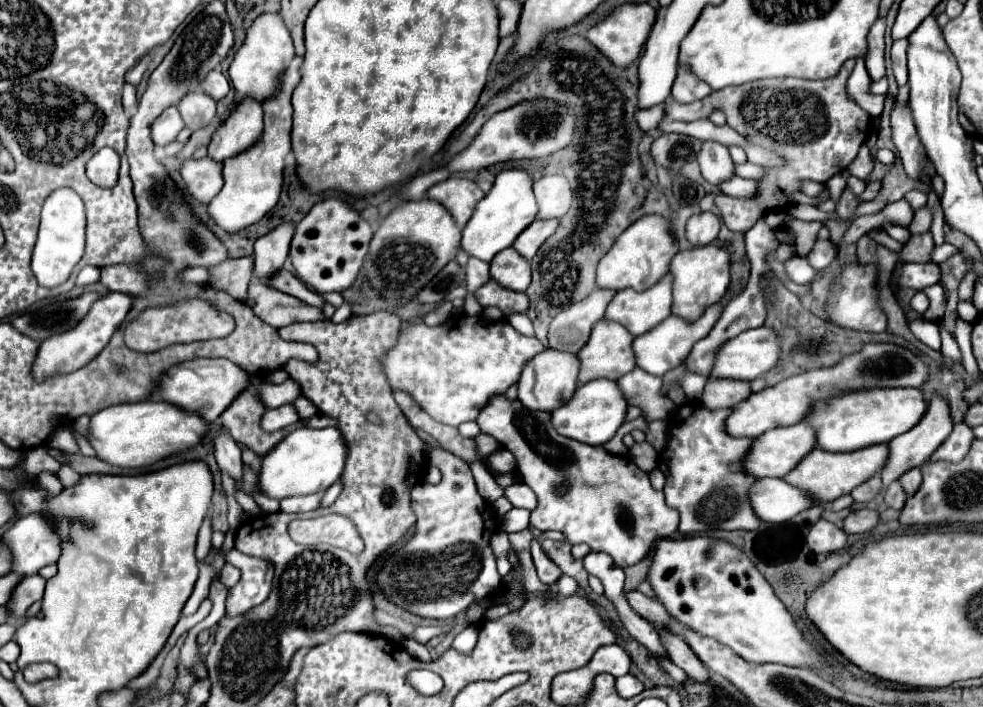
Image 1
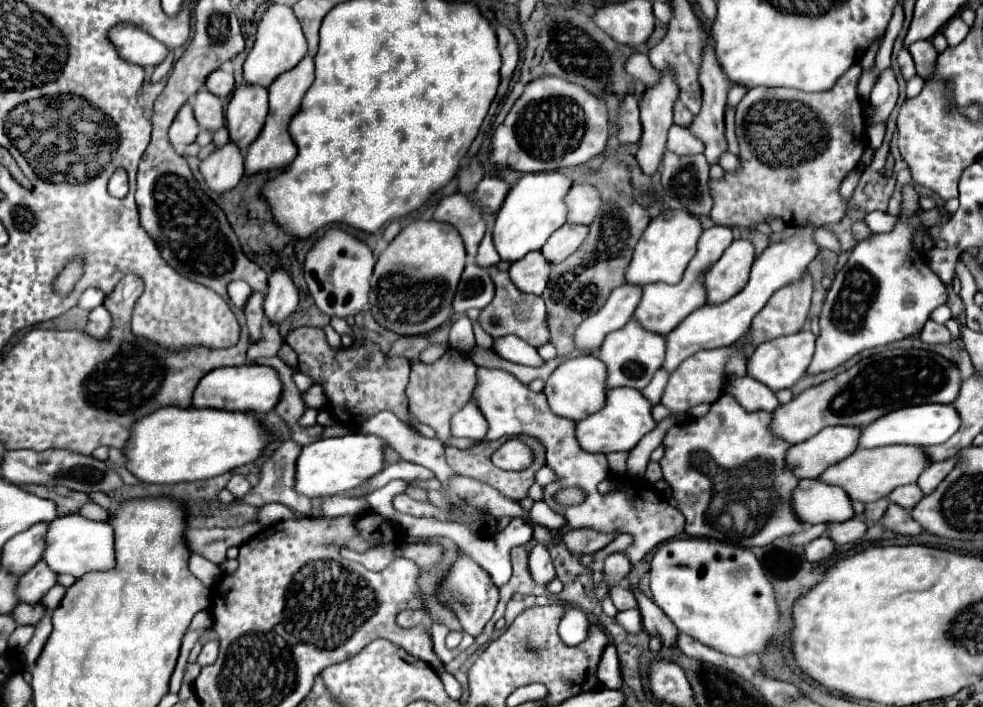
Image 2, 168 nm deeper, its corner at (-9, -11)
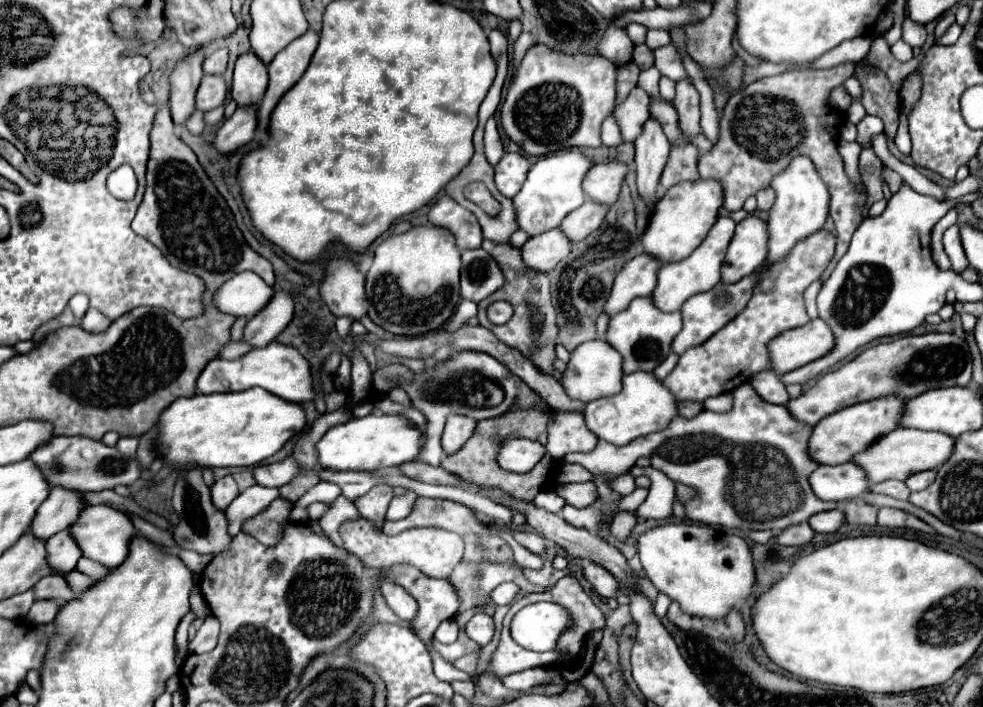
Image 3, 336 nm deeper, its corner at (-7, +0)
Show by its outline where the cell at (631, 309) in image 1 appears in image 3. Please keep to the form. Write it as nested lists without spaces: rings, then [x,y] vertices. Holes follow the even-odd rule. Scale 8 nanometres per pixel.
[[[720,217],[716,221],[716,225],[710,229],[708,237],[702,241],[702,245],[698,249],[694,249],[692,255],[688,255],[686,259],[674,261],[674,263],[664,263],[660,267],[658,285],[654,289],[654,301],[656,301],[658,309],[680,311],[680,307],[686,299],[690,299],[696,293],[710,291],[720,281],[720,267],[726,257],[726,249],[730,245],[734,229],[736,229],[736,223],[732,217]]]

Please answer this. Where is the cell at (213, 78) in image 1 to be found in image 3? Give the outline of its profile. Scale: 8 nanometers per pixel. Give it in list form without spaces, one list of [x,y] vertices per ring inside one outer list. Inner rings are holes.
[[[216,49],[204,59],[204,73],[222,75],[226,71],[226,63],[228,63],[228,49]]]

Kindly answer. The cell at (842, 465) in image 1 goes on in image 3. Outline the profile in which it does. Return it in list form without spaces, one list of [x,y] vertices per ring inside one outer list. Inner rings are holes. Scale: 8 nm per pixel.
[[[900,427],[892,433],[888,433],[886,437],[880,437],[864,453],[858,453],[854,457],[854,463],[866,469],[870,483],[880,483],[886,479],[906,481],[914,473],[942,467],[954,453],[954,443],[956,443],[954,437],[940,433],[940,431],[922,431],[922,429],[912,429],[912,427],[910,429]]]

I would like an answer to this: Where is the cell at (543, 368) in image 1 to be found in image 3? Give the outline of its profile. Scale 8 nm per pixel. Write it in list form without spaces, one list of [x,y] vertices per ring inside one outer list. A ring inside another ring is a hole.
[[[604,339],[596,341],[586,341],[584,345],[578,345],[572,351],[568,369],[562,377],[562,385],[570,397],[576,397],[578,401],[592,401],[600,397],[614,395],[622,389],[622,355]]]

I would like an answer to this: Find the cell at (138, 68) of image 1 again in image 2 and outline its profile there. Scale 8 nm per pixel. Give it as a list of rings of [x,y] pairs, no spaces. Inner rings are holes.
[[[130,24],[114,26],[110,32],[110,40],[124,60],[136,62],[140,66],[158,66],[168,56],[168,48],[162,42],[152,42],[152,36]]]

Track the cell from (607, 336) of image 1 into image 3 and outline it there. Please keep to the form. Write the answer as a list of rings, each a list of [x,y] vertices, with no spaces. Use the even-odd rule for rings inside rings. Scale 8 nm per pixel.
[[[636,297],[632,303],[616,313],[610,319],[608,327],[608,343],[620,351],[624,357],[624,373],[634,373],[634,371],[654,371],[656,365],[668,357],[672,351],[672,341],[682,329],[682,313],[664,313],[660,311],[652,297]]]

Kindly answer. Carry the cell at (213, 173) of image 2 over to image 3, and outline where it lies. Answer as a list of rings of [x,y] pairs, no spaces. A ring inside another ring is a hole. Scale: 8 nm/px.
[[[240,105],[230,119],[220,127],[214,145],[220,153],[232,153],[244,143],[250,143],[256,135],[258,105]]]

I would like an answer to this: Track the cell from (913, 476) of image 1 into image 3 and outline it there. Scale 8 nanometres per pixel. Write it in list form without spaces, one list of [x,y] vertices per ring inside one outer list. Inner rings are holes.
[[[890,479],[890,481],[882,481],[882,483],[878,483],[878,485],[872,485],[870,491],[872,491],[872,493],[890,495],[890,497],[902,499],[902,501],[906,501],[908,495],[910,495],[910,489],[908,489],[902,481],[896,481],[896,479]]]

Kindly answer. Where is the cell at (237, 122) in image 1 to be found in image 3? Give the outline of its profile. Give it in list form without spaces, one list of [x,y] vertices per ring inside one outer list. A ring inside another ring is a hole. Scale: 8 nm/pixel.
[[[252,51],[240,55],[234,67],[232,99],[238,105],[258,103],[262,101],[266,87],[268,87],[268,65]]]

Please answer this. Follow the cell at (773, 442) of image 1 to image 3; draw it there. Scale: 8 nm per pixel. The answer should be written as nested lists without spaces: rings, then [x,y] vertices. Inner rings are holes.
[[[898,395],[890,397],[878,397],[870,401],[862,401],[856,405],[850,405],[848,409],[840,409],[838,413],[832,413],[824,417],[812,433],[810,441],[810,457],[814,461],[820,461],[824,465],[838,465],[848,463],[856,453],[862,453],[866,447],[870,447],[876,439],[884,437],[886,433],[900,427],[900,417],[904,411],[904,401]]]

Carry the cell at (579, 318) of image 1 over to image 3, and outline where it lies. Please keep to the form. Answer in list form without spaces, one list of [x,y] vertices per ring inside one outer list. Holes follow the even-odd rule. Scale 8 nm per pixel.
[[[642,253],[634,257],[628,265],[624,265],[624,269],[616,275],[610,299],[604,305],[604,313],[616,315],[618,311],[626,309],[626,305],[630,305],[634,297],[652,295],[660,267],[662,261],[648,253]]]

